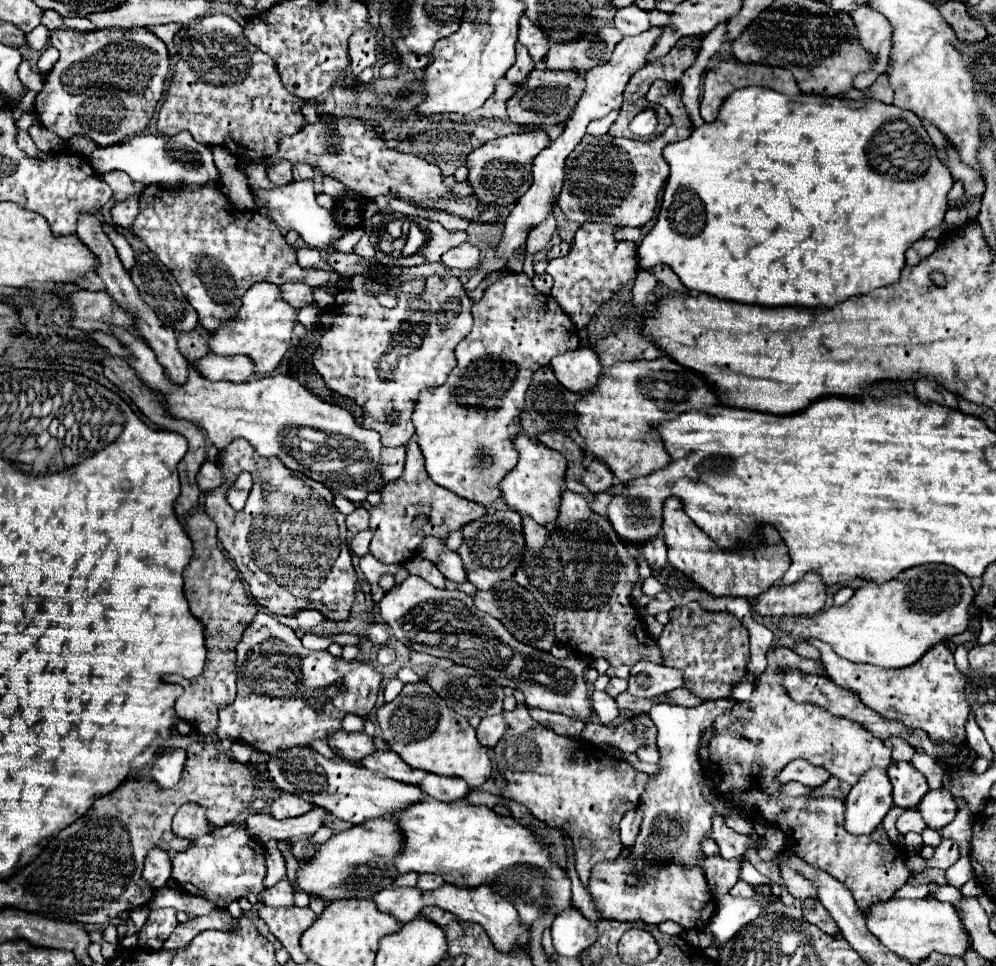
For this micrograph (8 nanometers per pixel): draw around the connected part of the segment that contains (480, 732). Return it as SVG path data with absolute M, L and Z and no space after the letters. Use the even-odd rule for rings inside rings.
M497 714L497 716L489 716L485 720L481 720L479 728L477 728L477 738L481 740L481 744L485 748L495 748L497 746L497 740L505 734L505 718L503 714Z

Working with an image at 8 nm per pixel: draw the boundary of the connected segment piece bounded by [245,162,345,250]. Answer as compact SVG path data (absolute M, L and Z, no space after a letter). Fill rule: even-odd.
M245 164L247 168L247 182L251 186L251 190L255 192L255 196L263 198L267 202L267 212L271 216L273 222L277 222L279 228L285 230L295 230L303 242L309 248L315 250L327 250L333 248L333 244L345 234L345 230L337 224L333 210L325 210L315 202L315 194L313 194L313 180L305 180L305 182L291 182L285 186L275 186L271 184L271 180L267 178L265 166L263 164Z

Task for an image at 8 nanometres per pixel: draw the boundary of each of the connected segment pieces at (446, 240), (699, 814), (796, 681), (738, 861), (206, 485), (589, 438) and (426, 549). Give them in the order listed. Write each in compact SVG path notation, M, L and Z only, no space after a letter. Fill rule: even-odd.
M427 220L427 260L405 260L405 266L419 266L439 262L441 256L455 246L455 238L467 238L465 232L447 232L439 222Z
M719 698L719 700L709 700L703 702L697 708L683 708L683 706L673 706L673 704L655 704L647 716L653 720L653 724L657 726L657 750L661 754L657 766L659 772L651 774L645 792L641 794L641 802L639 802L639 810L643 812L643 824L641 824L641 832L637 836L635 846L631 848L633 856L639 858L647 858L649 862L657 864L657 860L661 862L669 862L675 860L679 864L693 864L693 860L703 858L701 852L701 842L705 838L709 838L709 824L711 824L711 814L713 812L723 812L723 814L731 814L731 812L741 812L739 808L735 808L731 802L725 802L725 798L715 798L715 802L707 802L701 796L701 786L703 786L703 774L701 774L701 764L699 764L699 756L697 756L697 746L699 746L699 738L701 732L705 730L705 726L709 726L717 716L729 712L733 708L735 700L733 698ZM645 848L661 848L661 854L645 854Z
M785 668L783 670L783 680L781 680L781 686L785 688L785 692L791 696L791 700L795 702L807 702L807 704L815 704L827 712L831 712L833 716L839 716L839 718L847 718L859 726L863 726L865 730L869 730L873 736L885 740L889 736L899 736L903 740L907 740L917 752L925 752L927 756L933 756L933 758L945 758L945 756L953 756L959 752L957 746L949 746L949 744L933 744L933 740L929 740L923 732L917 732L917 730L909 730L893 720L885 720L883 716L877 716L871 708L867 708L861 700L857 700L857 696L853 696L853 692L845 692L845 688L839 688L833 684L833 680L829 680L827 676L817 676L817 674L807 674L807 672L801 672L801 670L789 670Z
M719 854L701 860L701 868L705 868L705 876L707 876L707 880L711 884L711 892L715 896L725 896L725 892L729 892L737 884L743 860L745 860L745 856L725 860Z
M205 460L205 464L203 464L201 470L199 470L199 476L197 476L199 488L201 488L203 492L213 490L213 488L221 486L221 480L223 480L223 476L221 476L221 470L215 466L215 462Z
M667 356L617 362L617 366L603 370L595 388L577 400L577 432L585 438L585 454L607 464L619 482L629 482L669 464L661 438L649 428L651 420L677 418L687 410L703 410L711 404L719 404L719 400L709 384Z
M425 536L425 540L419 546L419 556L431 560L447 580L467 582L467 574L463 570L461 558L455 552L451 552L441 538Z

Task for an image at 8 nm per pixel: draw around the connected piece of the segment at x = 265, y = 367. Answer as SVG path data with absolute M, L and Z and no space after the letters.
M269 282L253 284L253 288L249 288L241 298L239 312L229 322L215 328L209 338L209 350L217 356L249 356L255 364L255 374L269 374L279 366L291 346L295 314L297 312L281 300L279 286Z

